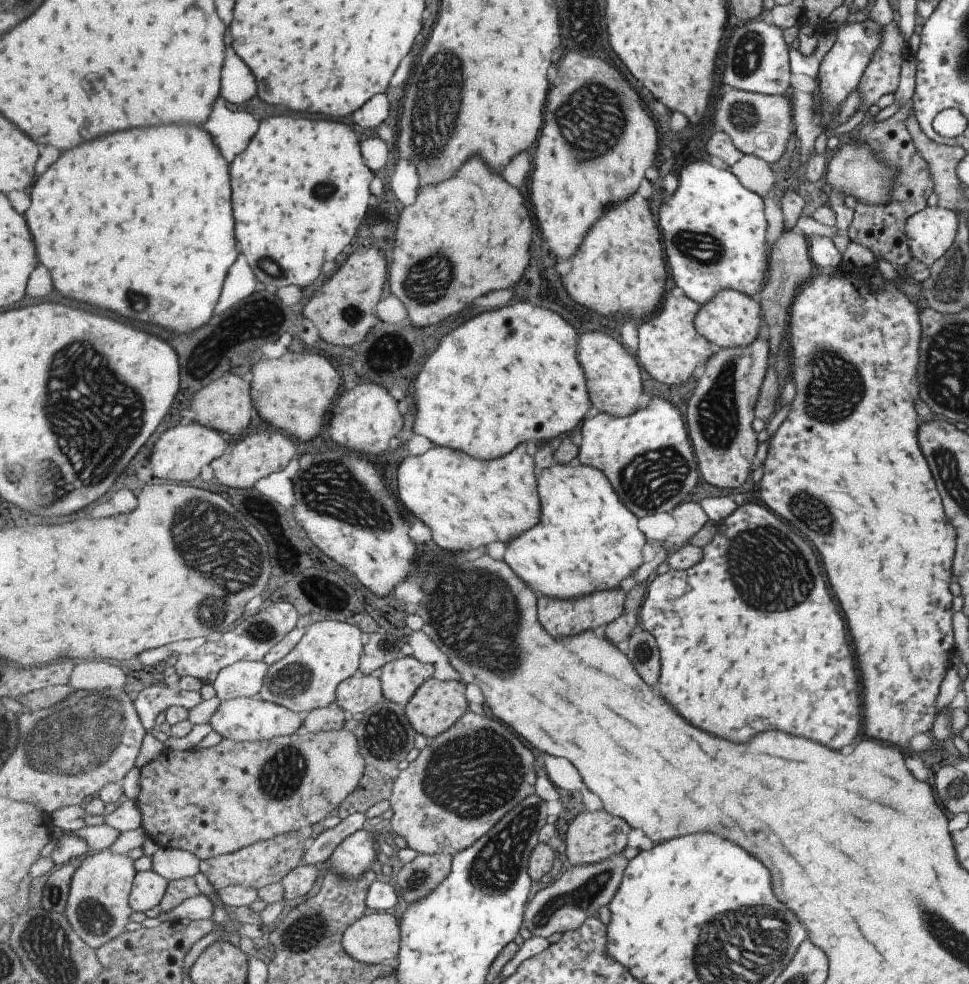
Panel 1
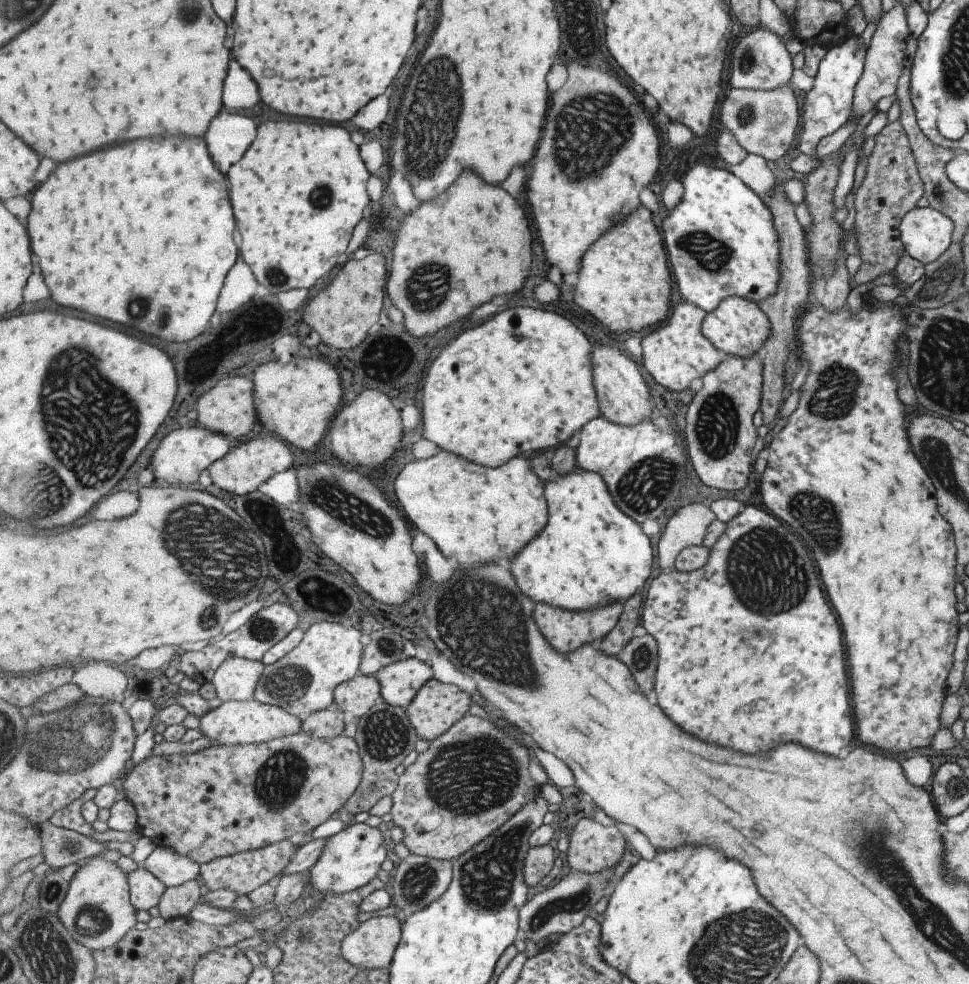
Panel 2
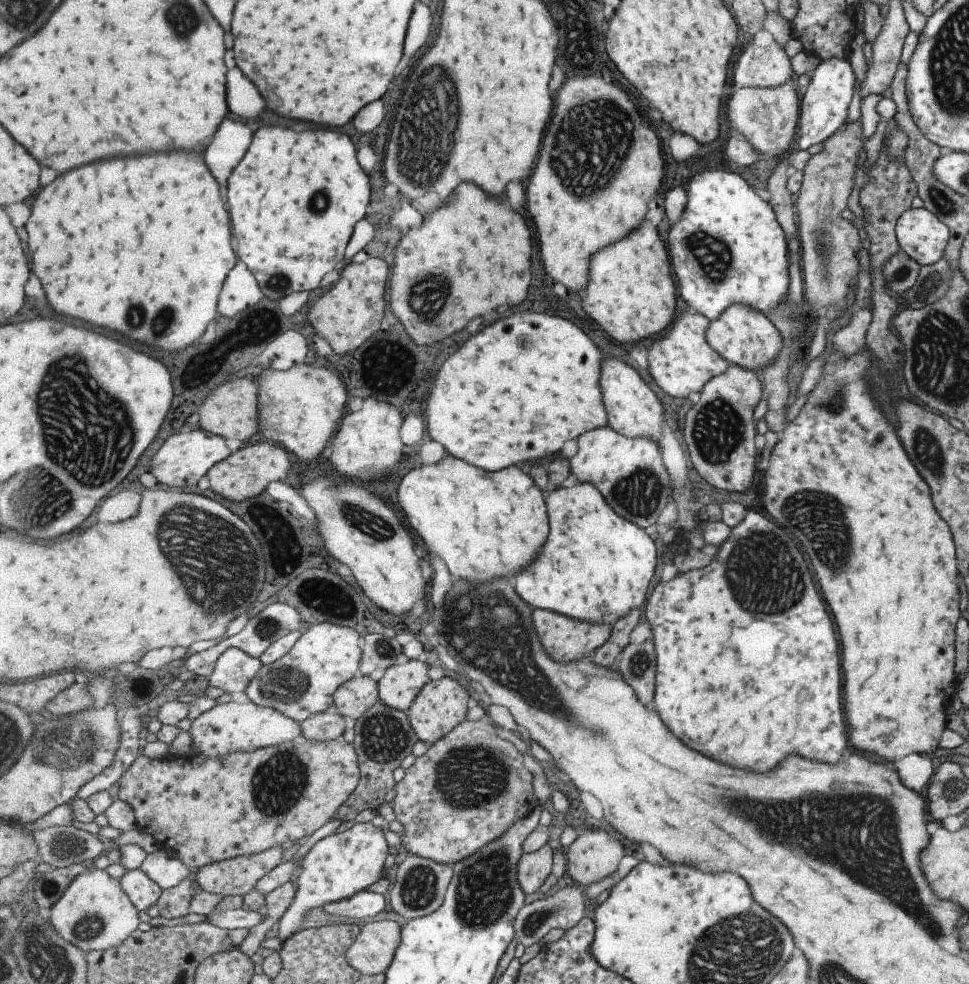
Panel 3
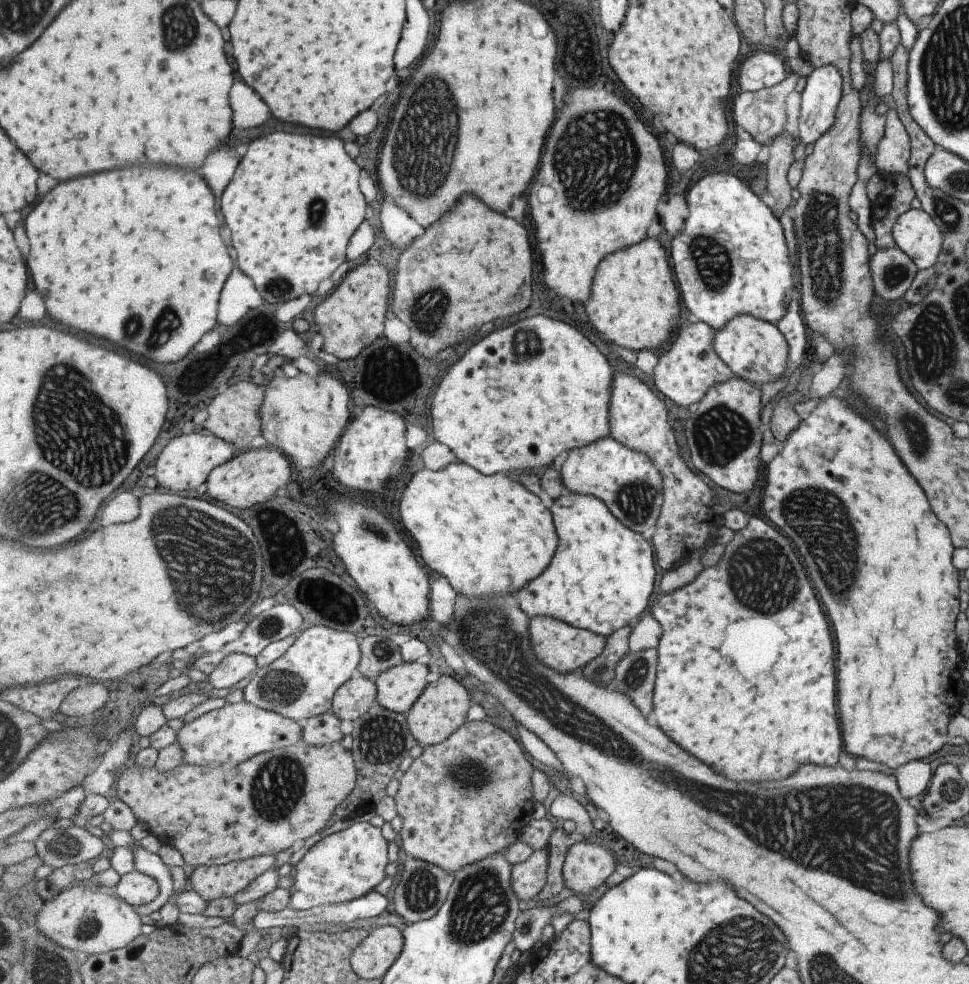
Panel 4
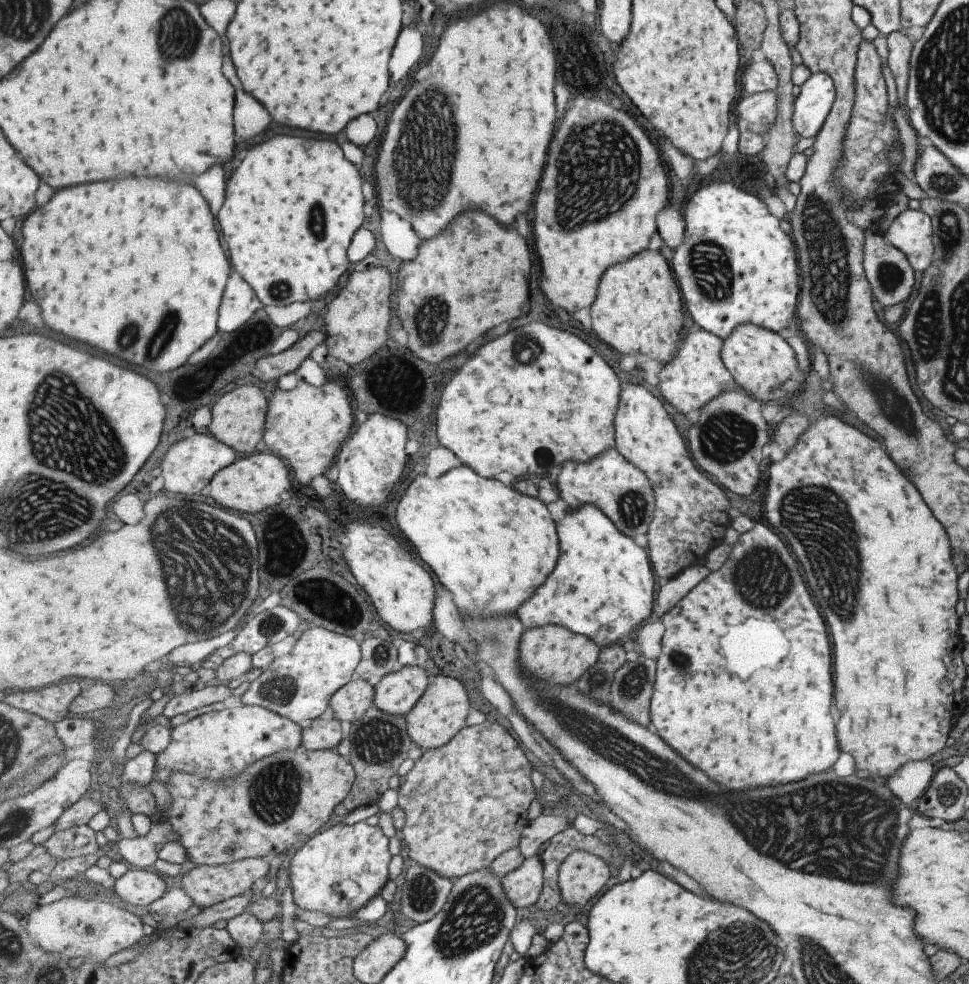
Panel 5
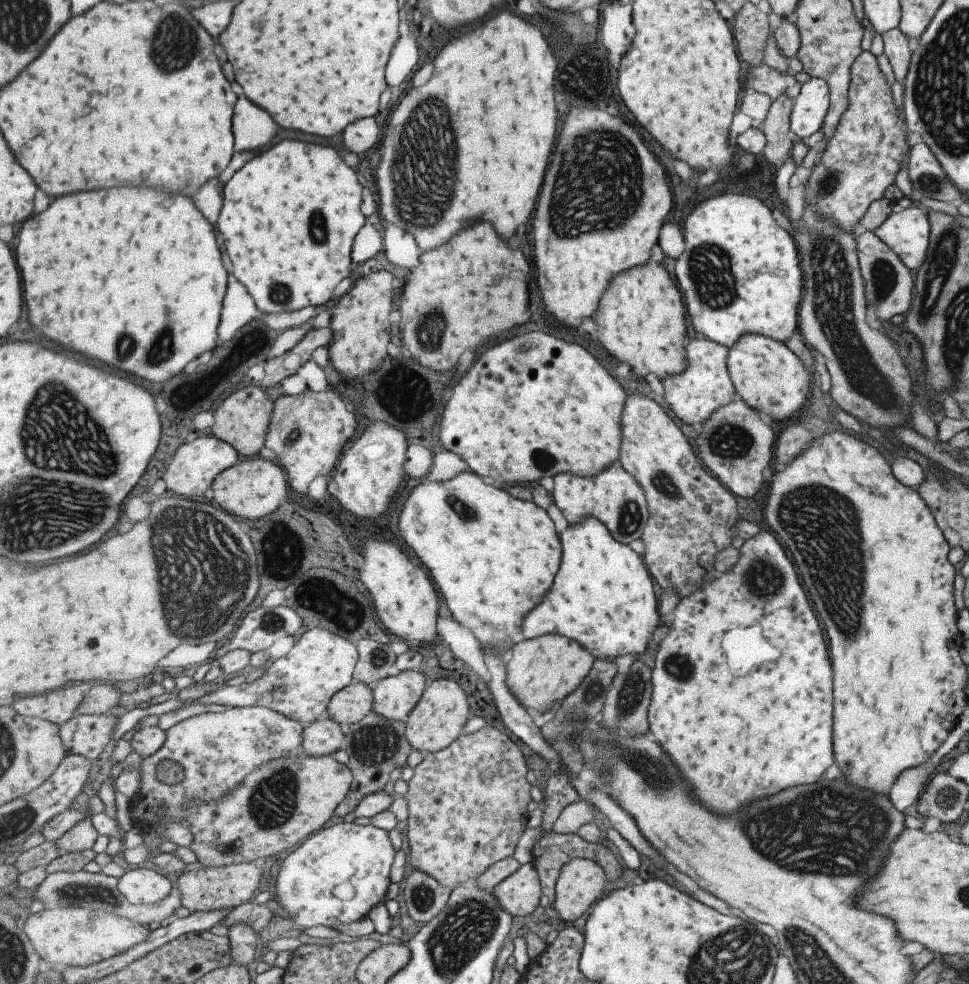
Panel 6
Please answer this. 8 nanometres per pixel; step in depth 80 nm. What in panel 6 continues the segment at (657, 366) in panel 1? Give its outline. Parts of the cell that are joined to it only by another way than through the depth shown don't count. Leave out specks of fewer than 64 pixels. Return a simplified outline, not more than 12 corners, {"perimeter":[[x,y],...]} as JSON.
{"perimeter":[[690,339],[689,368],[663,381],[686,424],[703,426],[738,399],[730,350]]}

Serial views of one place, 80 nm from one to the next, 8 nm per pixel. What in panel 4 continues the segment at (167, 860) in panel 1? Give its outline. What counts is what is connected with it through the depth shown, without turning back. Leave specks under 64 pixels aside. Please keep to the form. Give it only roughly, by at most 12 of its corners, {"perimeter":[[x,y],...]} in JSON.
{"perimeter":[[134,842],[138,871],[159,881],[159,896],[143,906],[141,915],[160,910],[174,894],[172,868],[157,853]]}

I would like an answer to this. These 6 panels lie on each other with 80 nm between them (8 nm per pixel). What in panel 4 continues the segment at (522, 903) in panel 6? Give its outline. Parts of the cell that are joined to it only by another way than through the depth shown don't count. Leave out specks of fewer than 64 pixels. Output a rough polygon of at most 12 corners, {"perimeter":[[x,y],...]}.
{"perimeter":[[547,849],[512,868],[519,900],[533,900],[548,881]]}

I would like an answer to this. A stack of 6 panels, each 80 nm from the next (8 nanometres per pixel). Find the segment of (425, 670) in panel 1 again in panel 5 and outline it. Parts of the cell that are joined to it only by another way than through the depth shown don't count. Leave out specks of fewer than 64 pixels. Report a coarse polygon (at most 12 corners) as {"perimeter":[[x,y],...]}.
{"perimeter":[[421,667],[376,684],[374,706],[406,717],[429,688]]}

